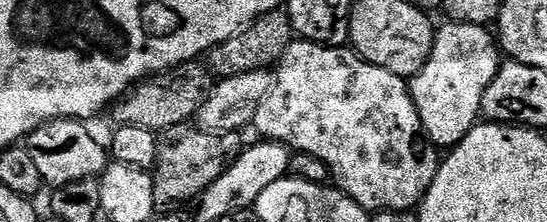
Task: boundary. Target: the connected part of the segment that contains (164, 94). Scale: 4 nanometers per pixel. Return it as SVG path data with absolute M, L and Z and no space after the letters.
M204 61L184 62L152 75L149 81L138 82L132 90L108 107L107 115L109 114L114 127L132 124L154 132L164 132L171 126L179 126L196 119L214 85L214 75Z

